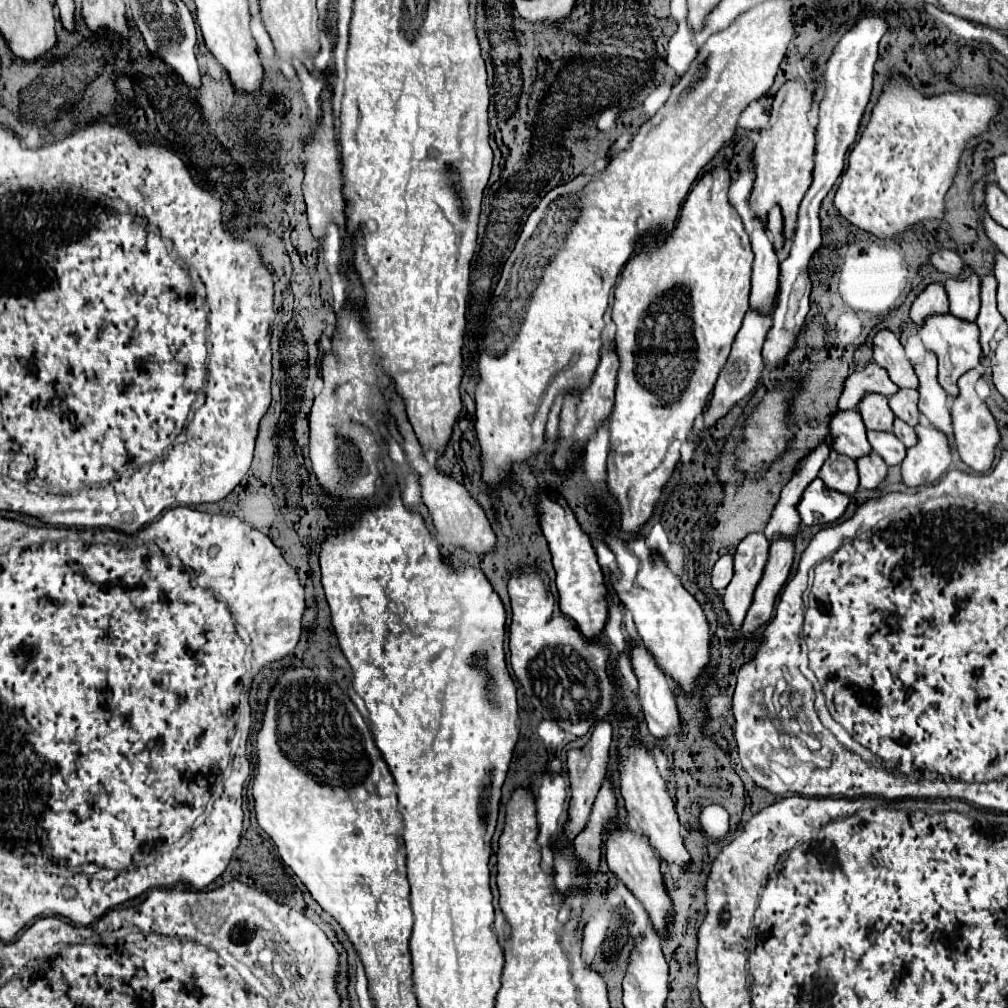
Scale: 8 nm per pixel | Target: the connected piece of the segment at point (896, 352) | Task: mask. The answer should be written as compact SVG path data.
M880 330L874 338L874 360L878 366L882 366L890 380L898 386L898 388L918 388L918 378L916 372L910 364L910 360L906 360L904 348L898 342L898 338L890 332L890 330Z

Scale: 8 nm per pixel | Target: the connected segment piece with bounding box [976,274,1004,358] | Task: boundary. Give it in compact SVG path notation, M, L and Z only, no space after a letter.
M992 274L982 278L982 306L976 318L976 324L980 328L980 344L982 344L982 358L990 352L990 340L996 332L996 328L1004 322L1002 314L996 308L996 278Z

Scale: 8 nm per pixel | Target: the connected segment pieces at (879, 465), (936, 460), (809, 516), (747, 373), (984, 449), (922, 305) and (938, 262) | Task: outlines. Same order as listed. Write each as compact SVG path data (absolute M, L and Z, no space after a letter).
M872 452L872 456L864 456L862 460L858 460L858 472L860 472L860 486L866 490L874 490L884 482L888 466L876 452Z
M916 426L918 444L908 448L908 456L900 466L902 482L908 488L936 482L948 466L954 462L956 450L948 446L948 440L934 426Z
M816 478L802 494L802 500L798 504L798 512L802 518L802 524L814 526L814 524L828 524L836 522L848 508L852 496L836 492L826 488L826 484Z
M750 308L746 312L742 330L736 336L736 340L732 344L732 352L730 352L730 356L728 356L728 360L726 360L720 376L718 376L716 386L714 386L714 394L712 394L710 406L704 410L702 426L700 426L700 430L696 434L692 434L694 446L698 446L702 442L702 438L704 438L708 428L716 426L716 422L720 418L724 418L744 396L748 396L756 388L756 384L758 384L758 380L762 376L762 370L766 368L764 360L762 360L762 346L764 346L764 340L766 340L766 334L768 334L770 328L772 328L772 310L768 314L760 314L754 308Z
M970 370L958 380L960 394L954 398L954 404L952 404L952 426L954 426L954 436L956 436L956 448L958 448L962 462L968 464L974 472L984 474L990 470L990 466L994 462L996 448L1000 444L1000 430L998 430L998 424L996 424L994 416L990 414L988 406L984 404L984 400L978 398L978 394L974 390L974 384L978 378L980 378L978 370Z
M930 284L912 304L910 318L920 328L926 322L926 316L946 314L948 312L948 296L942 284Z
M940 250L932 254L932 266L946 276L958 276L964 270L964 260L952 250Z

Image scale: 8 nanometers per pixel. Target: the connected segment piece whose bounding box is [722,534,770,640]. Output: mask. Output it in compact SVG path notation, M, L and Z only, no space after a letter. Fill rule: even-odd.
M748 534L740 544L738 544L738 550L734 554L734 578L732 582L728 584L728 588L722 592L722 602L724 602L724 608L728 612L728 630L726 630L726 638L728 640L738 640L738 630L744 622L744 616L752 604L752 594L754 594L754 588L758 586L760 578L762 578L762 572L764 572L764 566L768 562L768 540L764 534Z

